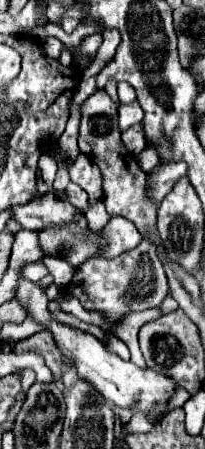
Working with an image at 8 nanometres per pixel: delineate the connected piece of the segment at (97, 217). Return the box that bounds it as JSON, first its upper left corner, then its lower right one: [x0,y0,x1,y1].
[85,201,109,233]

